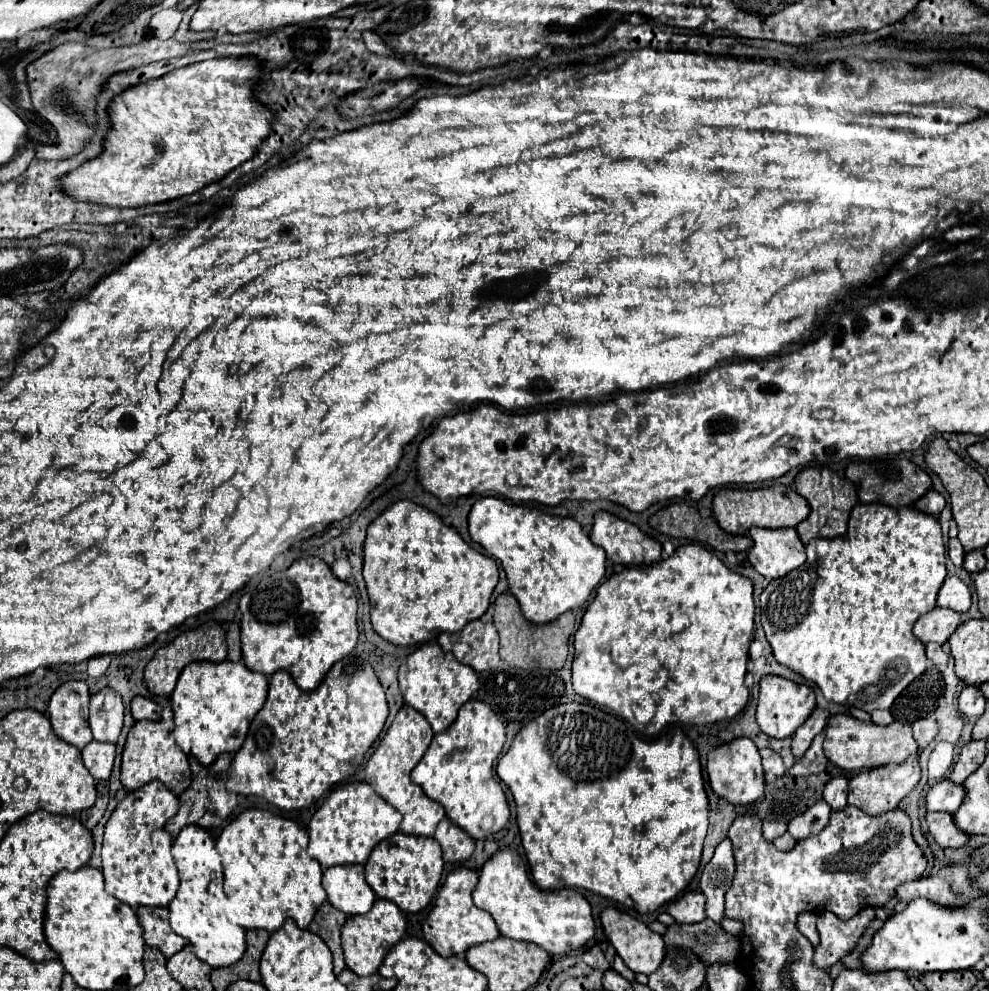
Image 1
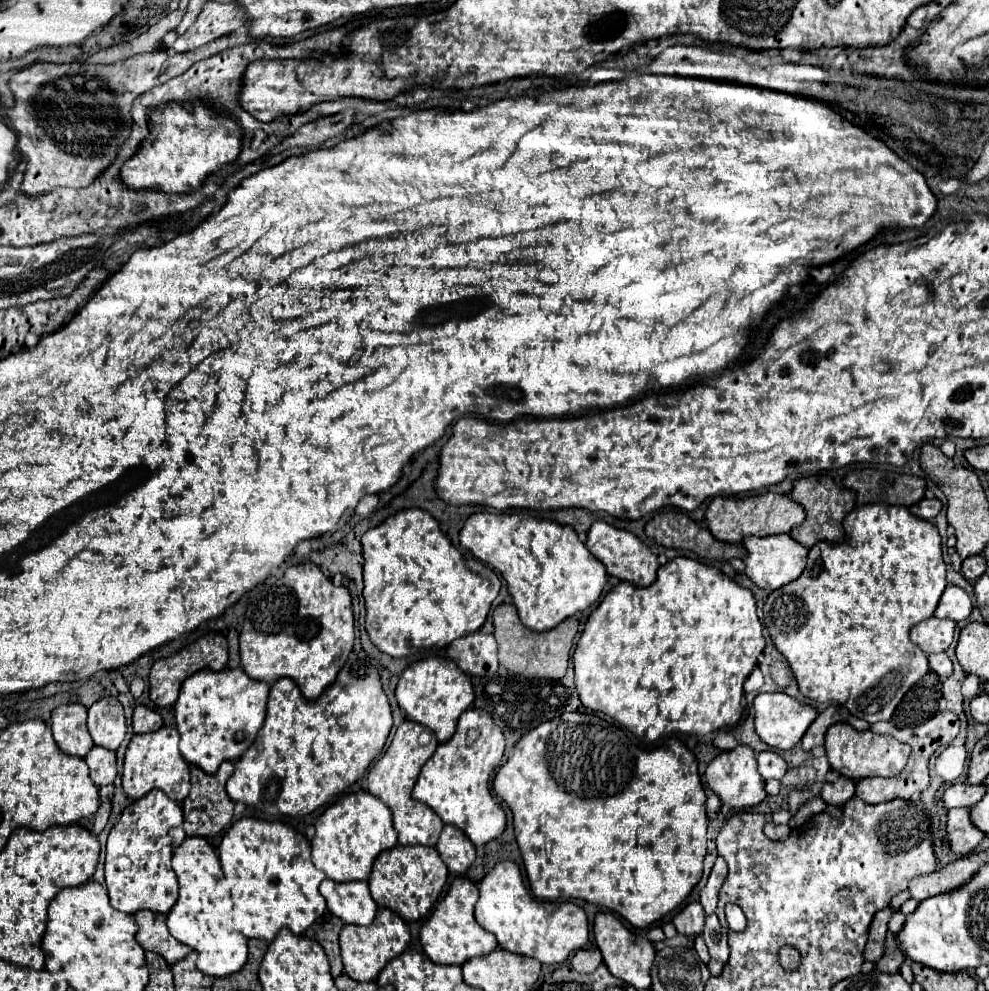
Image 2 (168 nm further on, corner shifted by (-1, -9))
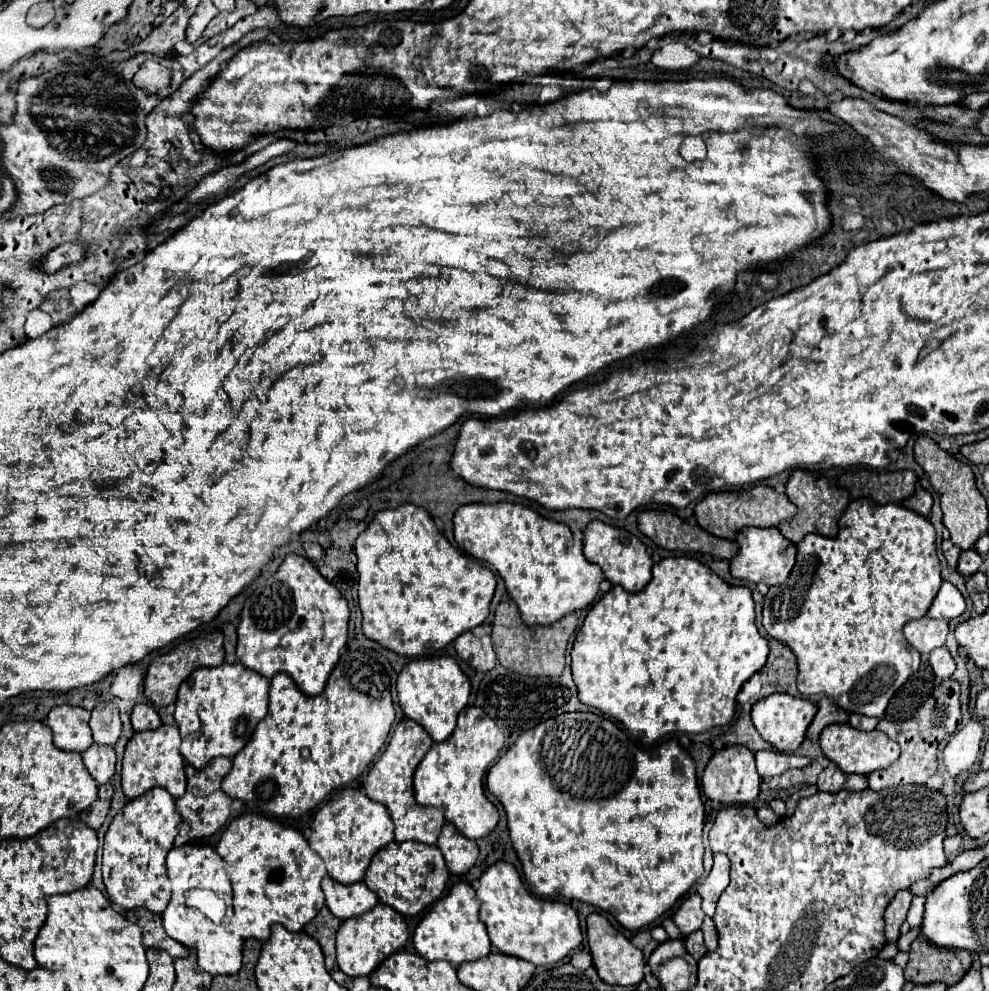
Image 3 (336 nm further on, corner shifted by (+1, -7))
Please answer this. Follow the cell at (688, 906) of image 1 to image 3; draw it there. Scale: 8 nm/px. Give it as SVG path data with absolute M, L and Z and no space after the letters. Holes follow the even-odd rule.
M698 893L686 897L682 901L682 905L676 909L676 913L672 915L672 921L678 925L678 929L684 937L698 931L702 927L702 919L704 919L704 911L700 909Z

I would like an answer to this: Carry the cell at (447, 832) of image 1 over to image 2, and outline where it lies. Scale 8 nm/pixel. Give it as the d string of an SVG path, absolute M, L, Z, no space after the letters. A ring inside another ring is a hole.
M446 825L442 829L436 849L442 861L446 863L448 871L454 875L464 873L476 859L476 849L472 841L454 825Z

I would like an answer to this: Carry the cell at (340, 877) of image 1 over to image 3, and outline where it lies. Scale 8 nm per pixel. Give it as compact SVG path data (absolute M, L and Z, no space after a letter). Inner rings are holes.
M324 877L322 891L326 895L328 909L342 921L360 917L378 903L378 897L366 887L364 881L342 885L330 877Z

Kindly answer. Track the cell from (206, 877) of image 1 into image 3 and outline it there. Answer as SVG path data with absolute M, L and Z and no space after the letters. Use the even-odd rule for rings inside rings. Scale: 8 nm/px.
M186 843L170 849L166 869L172 883L172 899L162 915L162 921L172 939L180 941L188 949L196 949L200 969L210 975L234 975L242 968L242 952L247 939L240 935L238 919L234 915L232 881L224 871L224 861L218 857L216 847L218 844Z

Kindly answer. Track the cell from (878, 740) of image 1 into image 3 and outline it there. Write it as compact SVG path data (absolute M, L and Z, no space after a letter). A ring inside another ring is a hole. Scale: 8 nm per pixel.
M848 723L842 725L828 725L822 735L820 735L820 747L822 753L834 761L844 773L856 773L856 775L868 775L876 769L886 769L890 767L898 757L900 757L900 749L898 743L892 741L890 737L886 737L880 731L858 731L854 727L850 727Z

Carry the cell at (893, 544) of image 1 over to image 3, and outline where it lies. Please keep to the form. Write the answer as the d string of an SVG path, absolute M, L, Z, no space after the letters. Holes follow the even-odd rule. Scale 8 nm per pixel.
M854 499L850 501L850 505L846 507L844 515L840 517L840 531L838 535L832 537L822 537L822 535L814 535L810 533L808 537L804 537L798 543L798 557L796 557L796 565L790 573L790 577L776 587L770 587L770 591L764 597L764 619L762 625L768 631L770 637L778 639L780 643L784 643L786 647L792 649L796 663L798 663L798 691L802 695L826 695L832 697L842 709L846 709L848 713L862 713L868 717L882 717L892 695L910 679L910 675L914 675L920 669L920 653L914 651L914 647L906 641L902 627L912 621L912 619L920 619L926 615L926 611L930 609L938 589L940 589L940 559L936 555L936 531L934 525L928 521L928 517L922 517L898 503L890 503L890 505L874 505L874 501L866 501L866 499Z

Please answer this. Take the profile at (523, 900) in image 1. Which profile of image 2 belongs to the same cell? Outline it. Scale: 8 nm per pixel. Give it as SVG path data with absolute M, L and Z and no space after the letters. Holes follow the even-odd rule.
M514 861L496 863L496 867L480 881L476 921L496 935L504 951L534 957L542 965L564 963L570 953L588 943L588 919L584 909L572 901L536 901L528 895L522 873Z

